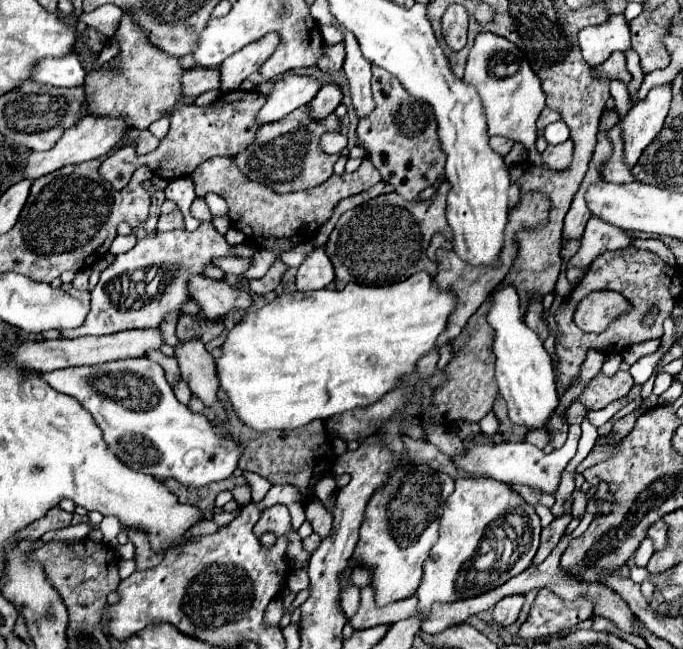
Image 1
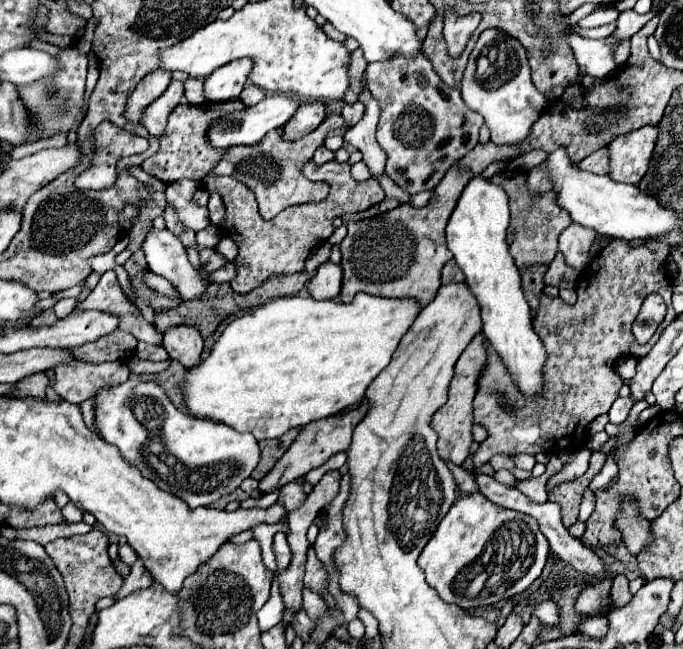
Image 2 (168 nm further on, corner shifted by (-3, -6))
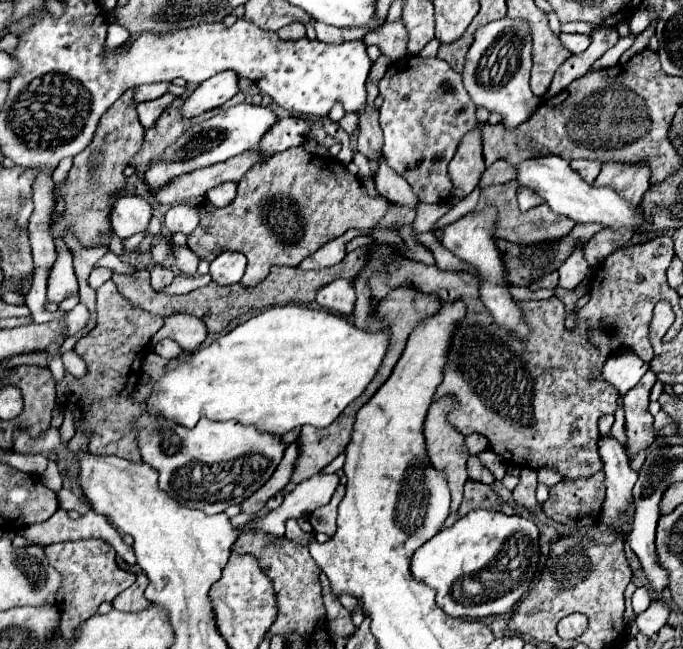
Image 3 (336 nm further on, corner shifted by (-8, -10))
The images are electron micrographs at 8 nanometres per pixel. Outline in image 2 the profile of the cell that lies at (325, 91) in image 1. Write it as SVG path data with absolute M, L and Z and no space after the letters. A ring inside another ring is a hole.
M323 102L301 104L295 118L291 118L291 122L287 122L287 126L285 126L285 138L299 140L305 134L313 132L315 126L319 126L323 120L325 120L325 104Z

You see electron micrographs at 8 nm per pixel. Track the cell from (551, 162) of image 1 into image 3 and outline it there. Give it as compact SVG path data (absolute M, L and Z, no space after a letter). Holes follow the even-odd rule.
M520 190L518 192L518 204L520 204L520 210L530 210L538 204L542 204L544 200L538 196L538 194L532 194L532 190Z

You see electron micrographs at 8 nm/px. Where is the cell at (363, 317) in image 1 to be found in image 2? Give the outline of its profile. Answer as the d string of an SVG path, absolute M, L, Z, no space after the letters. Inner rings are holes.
M355 294L353 302L343 304L343 302L335 302L335 300L315 300L315 298L307 298L307 296L281 296L275 298L259 308L255 308L253 312L235 318L225 330L223 334L217 338L211 356L205 358L199 368L189 370L187 372L187 380L185 380L185 388L183 388L183 396L185 396L185 404L189 408L191 414L195 416L209 416L215 420L225 422L227 426L235 428L237 432L251 432L255 436L255 440L267 440L267 438L279 438L283 436L287 430L291 428L303 428L309 422L339 414L341 410L349 408L349 406L359 406L365 400L365 390L371 384L371 380L389 364L395 348L401 342L401 336L411 328L411 324L415 322L415 318L419 316L421 306L415 298L383 298L383 296L371 296L371 294Z

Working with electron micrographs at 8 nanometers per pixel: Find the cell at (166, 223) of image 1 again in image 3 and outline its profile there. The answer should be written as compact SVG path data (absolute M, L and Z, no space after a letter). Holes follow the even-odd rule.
M209 273L199 277L186 277L179 275L174 279L171 285L160 292L168 295L188 294L193 290L208 285L210 281L211 276Z

